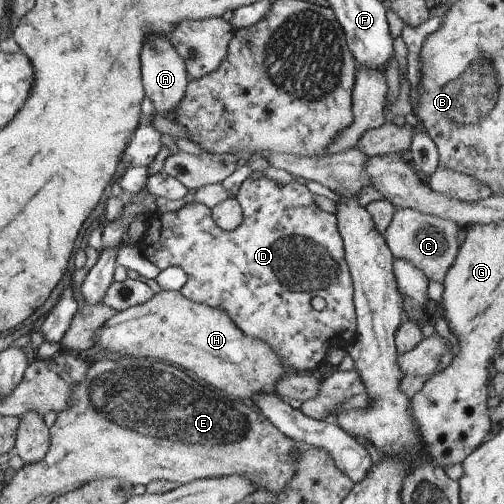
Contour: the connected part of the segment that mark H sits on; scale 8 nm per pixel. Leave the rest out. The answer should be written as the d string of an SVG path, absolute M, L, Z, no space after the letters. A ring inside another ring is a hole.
M160 291L153 295L148 302L132 306L112 316L102 328L94 332L94 347L104 352L116 352L130 358L154 358L176 367L185 367L194 372L200 380L208 382L227 392L234 399L248 402L252 396L258 394L275 394L276 384L280 378L290 374L290 370L282 364L280 356L264 342L246 336L230 316L222 308L210 308L205 304L198 304L186 298L180 291Z

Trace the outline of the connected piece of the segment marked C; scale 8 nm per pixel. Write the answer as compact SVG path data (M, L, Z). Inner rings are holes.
M401 208L395 209L392 222L383 231L383 237L395 258L408 260L412 266L420 268L430 281L444 284L446 273L459 251L458 231L460 226L453 220L411 208Z

